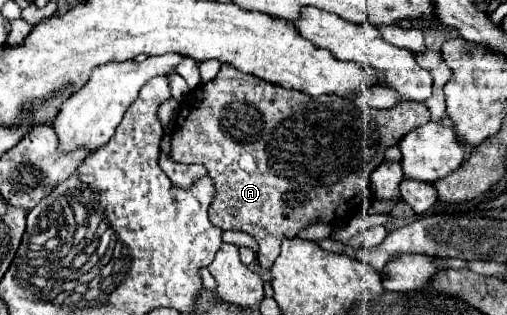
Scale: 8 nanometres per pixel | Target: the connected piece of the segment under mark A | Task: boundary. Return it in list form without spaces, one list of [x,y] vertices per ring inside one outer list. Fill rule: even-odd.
[[[222,65],[216,79],[198,85],[180,103],[170,141],[170,157],[172,161],[202,163],[208,167],[208,175],[216,185],[216,197],[208,209],[212,225],[222,231],[232,229],[252,235],[260,245],[258,263],[264,269],[270,269],[280,255],[282,241],[296,237],[296,233],[308,227],[314,219],[340,225],[344,219],[354,217],[364,199],[362,181],[366,181],[366,175],[370,175],[384,161],[384,151],[396,145],[406,131],[422,127],[428,121],[430,111],[422,103],[402,101],[384,111],[358,107],[356,103],[336,95],[310,97],[300,91],[288,91],[254,75],[240,73],[232,65]]]

